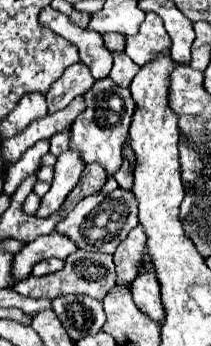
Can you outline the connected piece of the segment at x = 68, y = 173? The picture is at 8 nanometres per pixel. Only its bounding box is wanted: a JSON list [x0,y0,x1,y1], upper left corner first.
[34,150,84,218]

